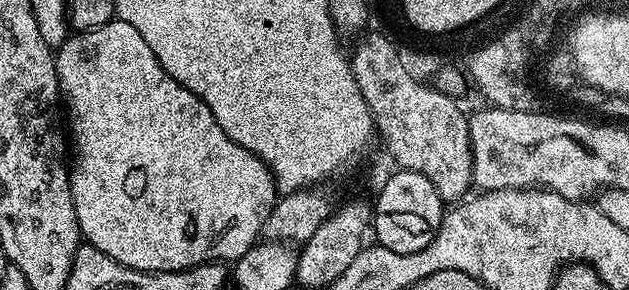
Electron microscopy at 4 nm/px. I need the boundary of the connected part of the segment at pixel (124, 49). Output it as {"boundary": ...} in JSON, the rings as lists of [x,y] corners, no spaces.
{"boundary":[[[115,17],[109,23],[100,25],[100,29],[71,34],[66,42],[57,48],[54,64],[58,74],[60,99],[68,116],[68,131],[72,136],[72,201],[76,205],[76,217],[82,230],[82,238],[89,246],[100,249],[100,253],[112,257],[112,261],[130,267],[133,271],[188,271],[191,267],[226,261],[222,259],[239,259],[259,242],[264,221],[268,221],[268,213],[272,213],[280,198],[269,165],[260,161],[257,155],[248,153],[248,149],[236,145],[236,141],[232,141],[232,137],[228,137],[228,133],[224,133],[224,129],[216,125],[216,117],[212,117],[208,105],[204,105],[204,101],[200,101],[196,93],[184,89],[184,85],[180,85],[164,70],[160,61],[156,61],[152,49],[148,49],[144,37],[140,37],[140,33],[132,29],[132,25]]]}

